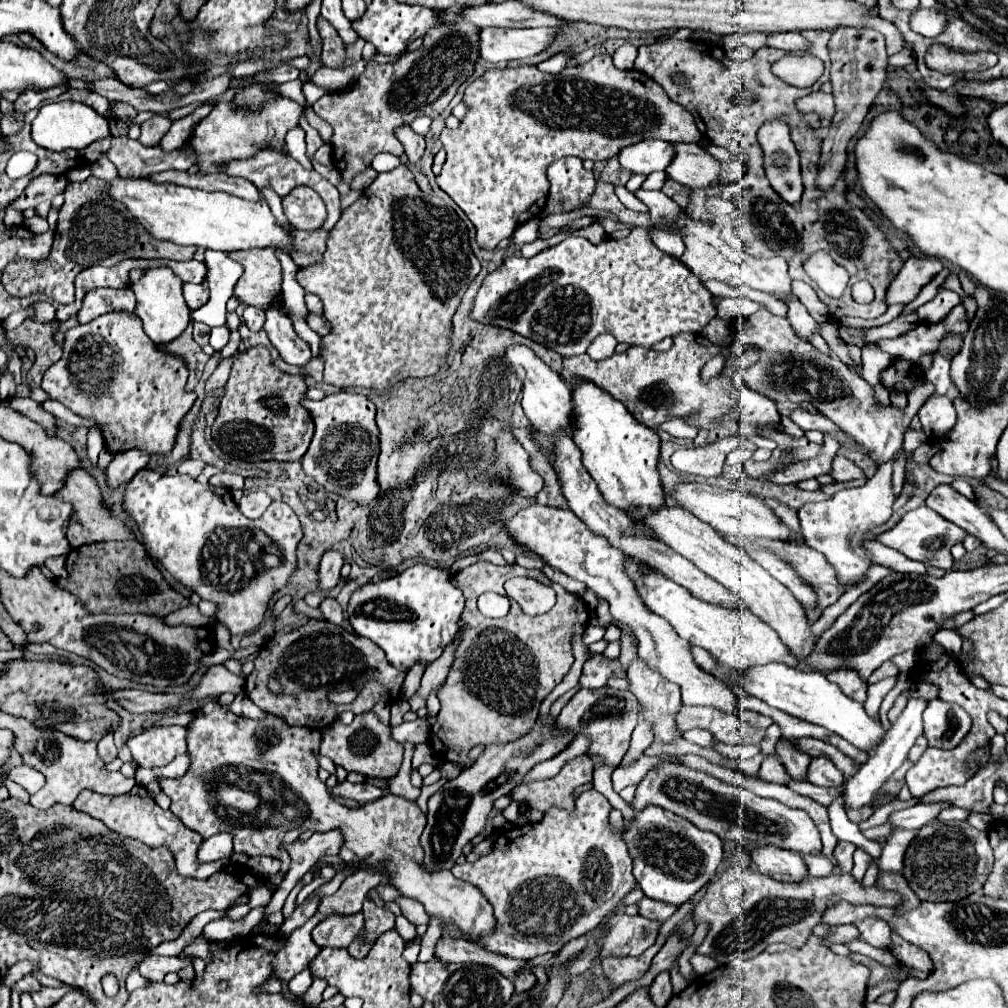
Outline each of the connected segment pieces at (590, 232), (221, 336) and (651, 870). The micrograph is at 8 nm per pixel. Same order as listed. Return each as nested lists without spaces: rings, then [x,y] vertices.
[[[595,220],[593,224],[589,224],[587,228],[579,230],[579,234],[581,234],[581,236],[585,236],[591,244],[601,244],[601,242],[607,238],[603,224],[601,224],[601,222],[597,222],[597,220]]]
[[[213,328],[211,330],[209,344],[215,348],[215,352],[223,350],[223,346],[227,344],[227,340],[229,340],[229,328]]]
[[[653,806],[639,812],[635,822],[625,822],[625,842],[633,856],[633,876],[643,894],[671,906],[689,902],[711,880],[723,860],[723,842],[717,834],[699,830],[689,820]]]

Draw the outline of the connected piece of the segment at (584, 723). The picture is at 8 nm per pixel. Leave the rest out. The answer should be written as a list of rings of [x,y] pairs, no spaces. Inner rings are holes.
[[[609,686],[599,688],[599,690],[581,688],[569,700],[569,704],[561,710],[559,726],[563,730],[575,732],[575,736],[587,734],[593,740],[593,744],[591,744],[587,754],[589,756],[591,754],[603,756],[609,766],[619,766],[621,758],[625,756],[625,752],[629,748],[631,734],[633,734],[633,730],[637,726],[637,704],[639,702],[631,692],[619,692],[619,690],[613,690]],[[589,718],[591,718],[591,722],[589,722]]]

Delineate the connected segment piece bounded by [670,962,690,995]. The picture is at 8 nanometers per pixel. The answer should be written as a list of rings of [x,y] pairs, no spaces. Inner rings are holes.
[[[677,962],[674,965],[674,967],[670,970],[670,977],[671,977],[671,982],[673,985],[673,994],[674,995],[679,994],[690,984],[689,981],[685,980],[680,975]]]

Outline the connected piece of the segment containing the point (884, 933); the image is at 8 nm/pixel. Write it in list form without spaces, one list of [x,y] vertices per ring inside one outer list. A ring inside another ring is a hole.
[[[863,920],[857,924],[857,930],[861,932],[861,938],[881,950],[891,950],[891,928],[883,920]]]

